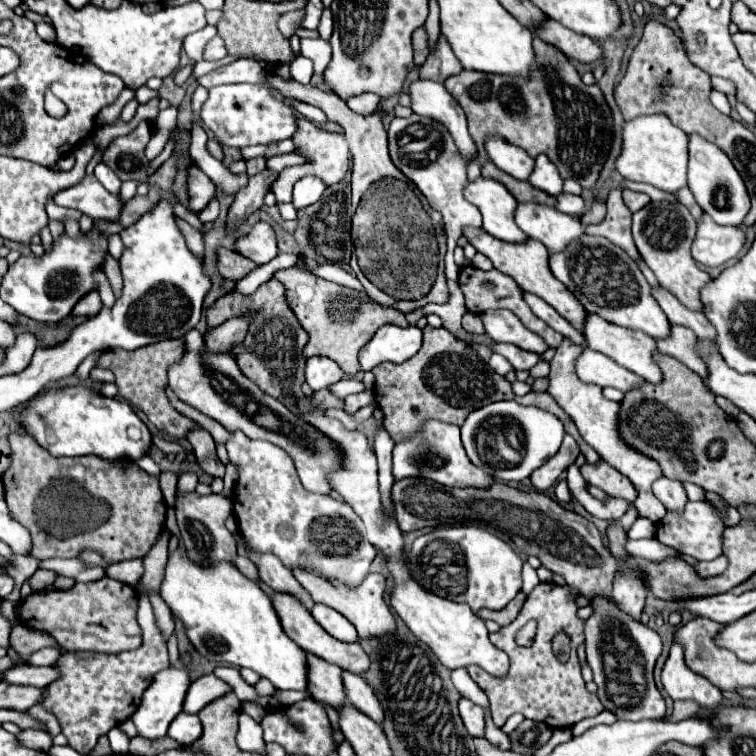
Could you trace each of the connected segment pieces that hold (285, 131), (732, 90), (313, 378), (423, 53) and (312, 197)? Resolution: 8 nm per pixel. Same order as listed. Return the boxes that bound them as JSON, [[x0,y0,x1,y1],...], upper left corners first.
[[200,84,298,148],[711,76,736,97],[306,356,344,392],[412,28,428,66],[294,176,328,210]]

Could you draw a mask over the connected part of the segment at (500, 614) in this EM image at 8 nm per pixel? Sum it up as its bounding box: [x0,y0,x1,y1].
[476,592,526,626]

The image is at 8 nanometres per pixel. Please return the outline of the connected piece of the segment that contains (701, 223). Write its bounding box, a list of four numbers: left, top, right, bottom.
[690,214,746,268]

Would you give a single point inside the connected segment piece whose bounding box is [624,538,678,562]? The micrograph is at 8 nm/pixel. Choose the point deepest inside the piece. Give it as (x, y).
(650, 549)

